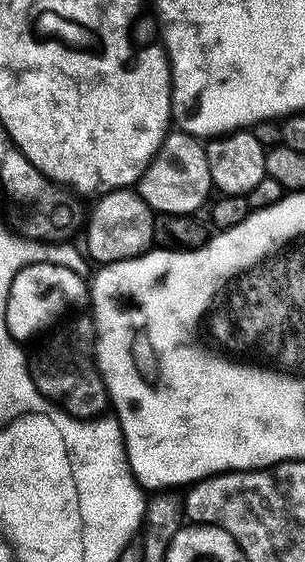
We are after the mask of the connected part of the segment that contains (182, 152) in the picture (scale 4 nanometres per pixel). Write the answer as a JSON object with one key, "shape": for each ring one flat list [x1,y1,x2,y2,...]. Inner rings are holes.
{"shape":[[168,130,163,144,159,146,145,173,139,178,137,190,139,196,156,213,193,215,194,210,202,203,208,202,213,195,206,146,186,131]]}

